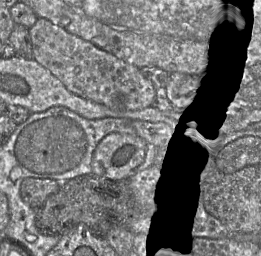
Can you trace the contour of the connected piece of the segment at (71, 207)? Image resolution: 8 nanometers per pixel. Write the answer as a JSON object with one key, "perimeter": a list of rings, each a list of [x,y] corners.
{"perimeter":[[[90,173],[62,182],[58,191],[36,209],[36,227],[44,235],[61,236],[78,224],[85,224],[94,235],[105,238],[112,227],[131,229],[136,200],[128,179],[110,180]]]}

